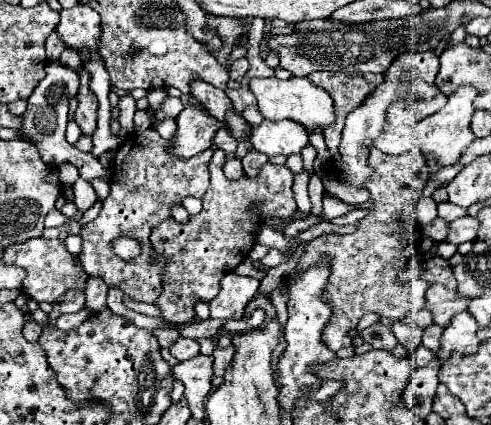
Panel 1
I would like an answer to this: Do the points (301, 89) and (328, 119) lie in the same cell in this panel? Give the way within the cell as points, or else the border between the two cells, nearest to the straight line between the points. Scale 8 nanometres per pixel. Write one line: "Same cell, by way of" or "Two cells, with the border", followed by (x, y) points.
Same cell, by way of (313, 104)

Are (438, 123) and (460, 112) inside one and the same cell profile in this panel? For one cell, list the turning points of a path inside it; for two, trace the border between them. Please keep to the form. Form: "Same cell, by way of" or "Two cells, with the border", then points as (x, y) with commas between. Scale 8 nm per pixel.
Same cell, by way of (449, 118)

